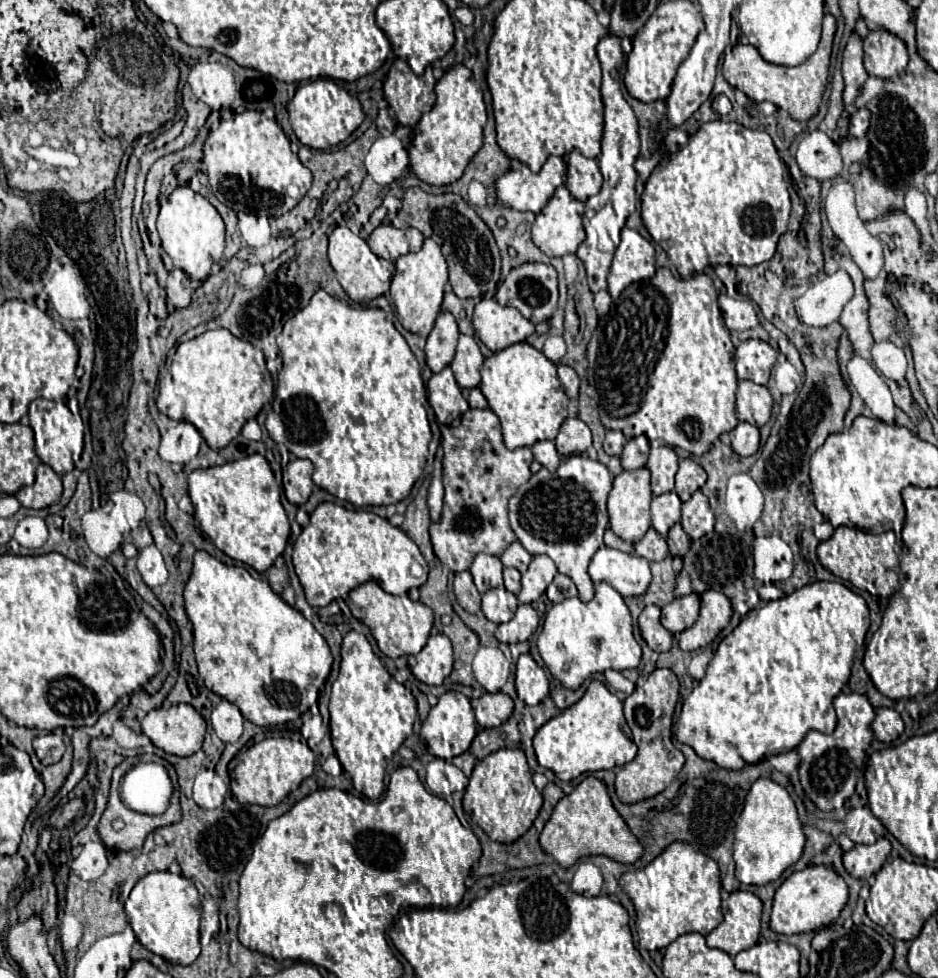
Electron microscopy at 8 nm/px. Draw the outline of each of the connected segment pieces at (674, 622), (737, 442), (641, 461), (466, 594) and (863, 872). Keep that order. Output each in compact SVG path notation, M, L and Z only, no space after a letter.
M688 594L684 598L674 598L662 608L662 626L672 634L680 634L698 620L700 598L698 594Z
M738 422L738 426L730 432L732 450L740 456L752 456L758 452L760 446L760 432L756 426L748 422Z
M636 436L632 438L622 452L622 468L624 470L638 470L644 468L648 462L648 438L646 436Z
M468 570L456 574L456 578L454 578L454 594L456 594L458 604L464 610L468 610L470 614L480 612L480 594L478 594L478 590L474 586L474 580L472 580L472 574Z
M878 838L874 844L864 846L856 844L852 850L844 854L844 868L848 874L860 880L870 880L886 862L890 854L890 842L888 838Z

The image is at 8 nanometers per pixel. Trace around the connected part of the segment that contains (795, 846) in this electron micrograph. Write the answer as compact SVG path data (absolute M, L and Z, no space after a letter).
M758 778L752 784L734 836L736 878L742 884L768 884L778 880L786 868L800 860L806 842L794 800L770 778Z

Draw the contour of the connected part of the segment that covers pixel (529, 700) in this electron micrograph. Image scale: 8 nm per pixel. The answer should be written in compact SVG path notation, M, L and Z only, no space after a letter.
M520 654L516 662L516 690L518 698L530 706L540 704L548 696L550 682L530 654Z

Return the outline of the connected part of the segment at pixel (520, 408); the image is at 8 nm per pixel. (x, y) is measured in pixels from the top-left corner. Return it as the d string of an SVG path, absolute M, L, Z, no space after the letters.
M528 342L514 344L486 358L482 368L480 390L488 400L488 408L500 418L506 448L532 446L540 440L554 440L560 424L568 416L568 396L558 380L556 366Z

